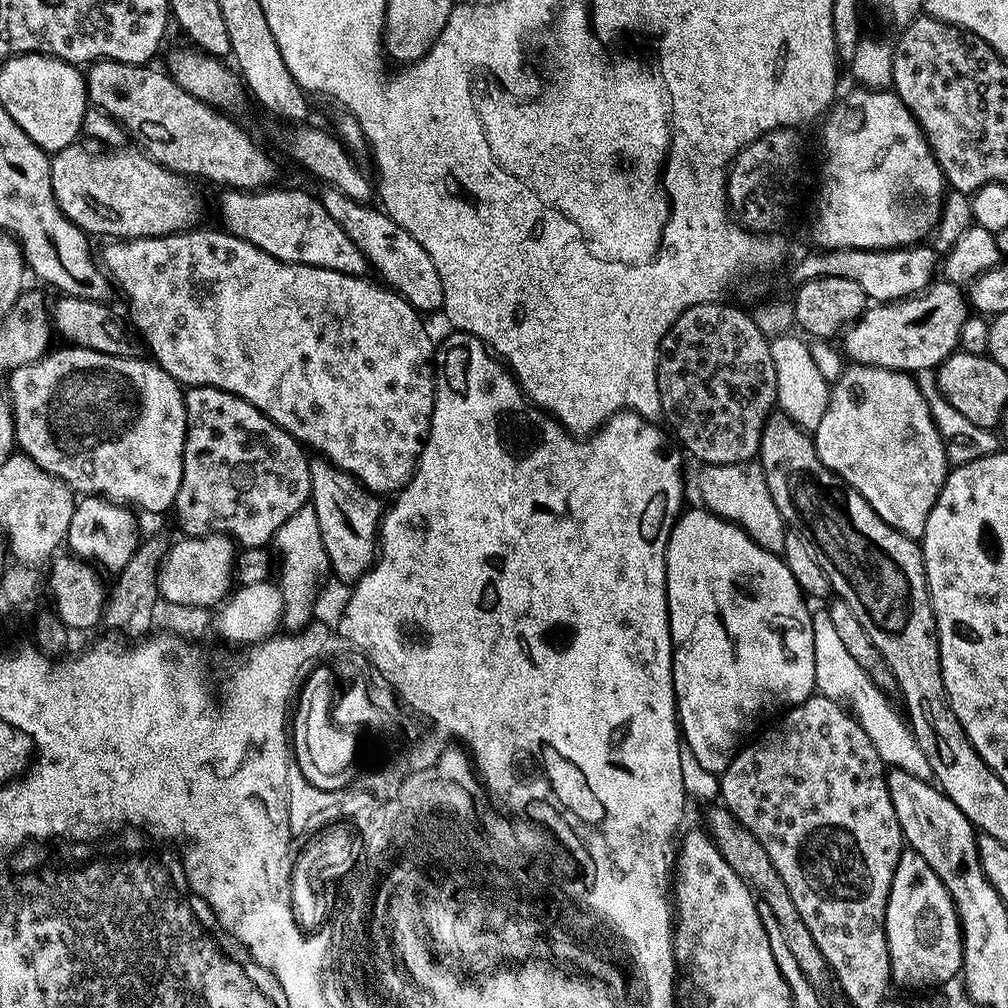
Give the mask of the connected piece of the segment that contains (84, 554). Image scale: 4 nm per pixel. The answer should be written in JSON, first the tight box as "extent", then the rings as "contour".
{"extent":[67,495,142,573],"contour":[[[101,495],[77,499],[68,527],[67,551],[76,558],[99,566],[105,573],[121,572],[142,543],[142,536],[136,533],[135,515],[137,513],[131,507],[117,504],[115,500],[105,500]]]}

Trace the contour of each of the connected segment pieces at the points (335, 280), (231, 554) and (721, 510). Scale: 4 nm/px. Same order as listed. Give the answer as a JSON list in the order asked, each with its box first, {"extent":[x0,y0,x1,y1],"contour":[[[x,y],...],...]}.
[{"extent":[102,230,436,493],"contour":[[[189,230],[175,232],[173,236],[141,236],[139,238],[120,238],[108,242],[104,248],[102,268],[110,277],[111,283],[124,295],[128,303],[128,316],[131,327],[140,331],[146,347],[152,351],[151,359],[159,364],[166,374],[170,374],[181,386],[207,386],[221,388],[230,394],[242,397],[266,418],[270,418],[282,430],[286,430],[301,445],[313,448],[313,453],[329,461],[334,467],[355,477],[368,492],[399,493],[416,471],[420,451],[428,439],[432,425],[432,411],[436,401],[436,382],[434,379],[434,340],[428,337],[426,329],[420,325],[421,313],[411,308],[398,293],[371,284],[368,278],[347,276],[334,270],[315,268],[305,264],[284,264],[278,258],[255,248],[250,242],[239,240],[227,230],[220,232],[200,232]]]},{"extent":[159,533,235,608],"contour":[[[212,533],[206,536],[181,537],[164,553],[159,570],[159,590],[166,602],[188,607],[212,608],[226,600],[234,584],[235,541],[229,536]]]},{"extent":[699,463,786,554],"contour":[[[759,463],[706,464],[699,469],[700,496],[703,507],[724,520],[739,524],[749,538],[766,550],[780,554],[784,550],[786,525],[774,498],[770,498],[770,486],[766,486],[766,474]]]}]

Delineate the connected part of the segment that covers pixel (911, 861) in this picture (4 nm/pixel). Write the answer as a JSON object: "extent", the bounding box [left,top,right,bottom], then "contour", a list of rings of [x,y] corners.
{"extent":[884,850,964,990],"contour":[[[911,850],[900,853],[898,866],[894,870],[894,882],[890,886],[884,929],[888,939],[893,985],[916,988],[912,990],[932,990],[928,988],[934,987],[935,984],[944,984],[955,976],[957,979],[961,975],[964,967],[964,937],[960,930],[960,920],[956,917],[956,907],[942,878],[934,874],[930,862],[926,862],[922,854]]]}

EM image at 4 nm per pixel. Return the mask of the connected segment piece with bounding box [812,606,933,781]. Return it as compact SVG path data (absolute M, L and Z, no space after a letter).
M821 606L812 612L812 629L814 630L814 678L816 679L816 692L821 696L828 696L831 700L843 702L850 709L853 716L866 730L866 738L878 750L880 760L888 768L906 770L906 774L914 774L914 778L922 778L931 781L933 779L930 770L930 762L926 762L926 754L916 741L916 735L901 709L891 704L889 693L883 692L854 662L854 658L846 650L846 646L841 642L839 635L830 619L827 607Z

